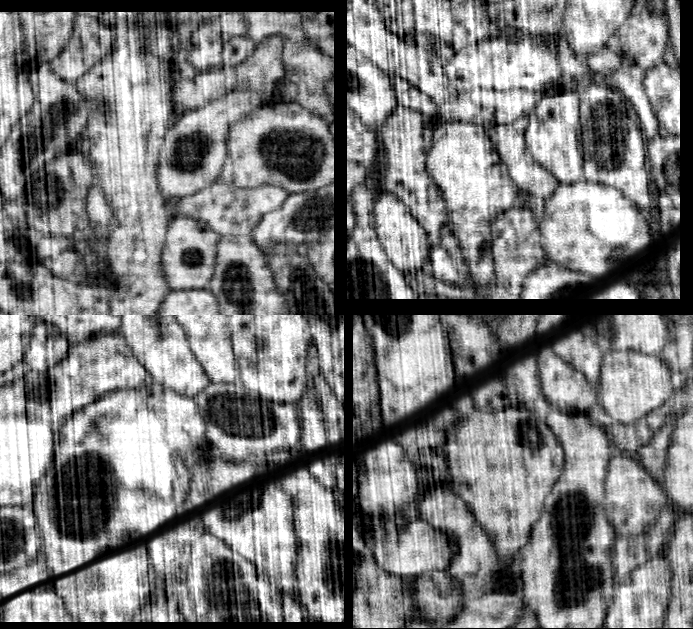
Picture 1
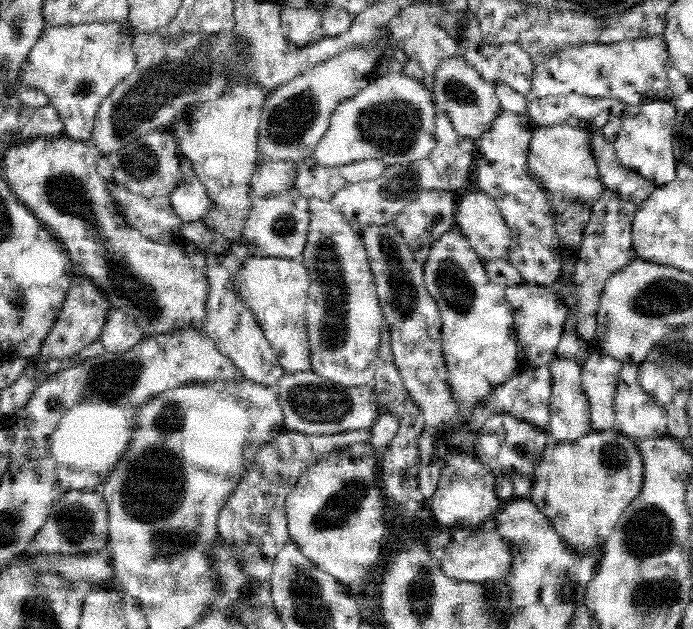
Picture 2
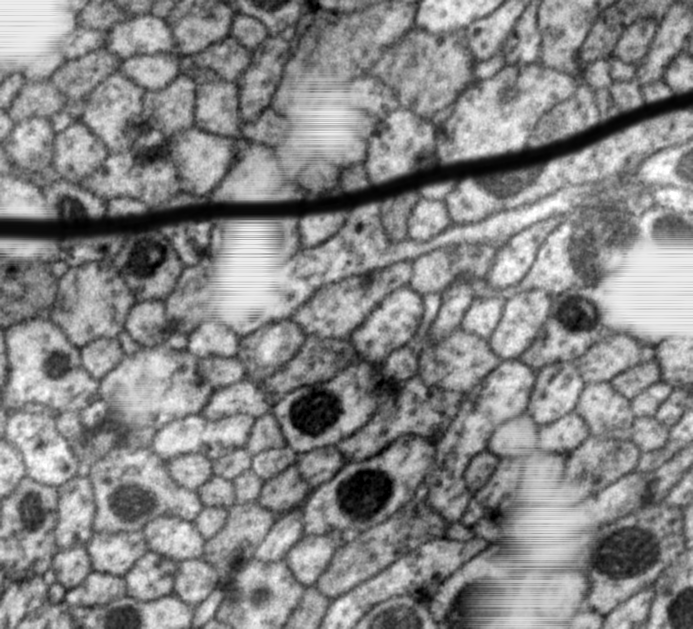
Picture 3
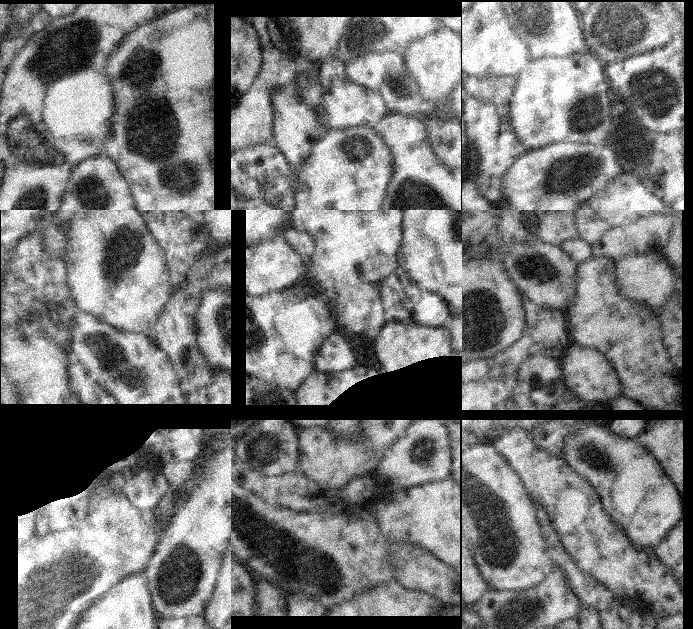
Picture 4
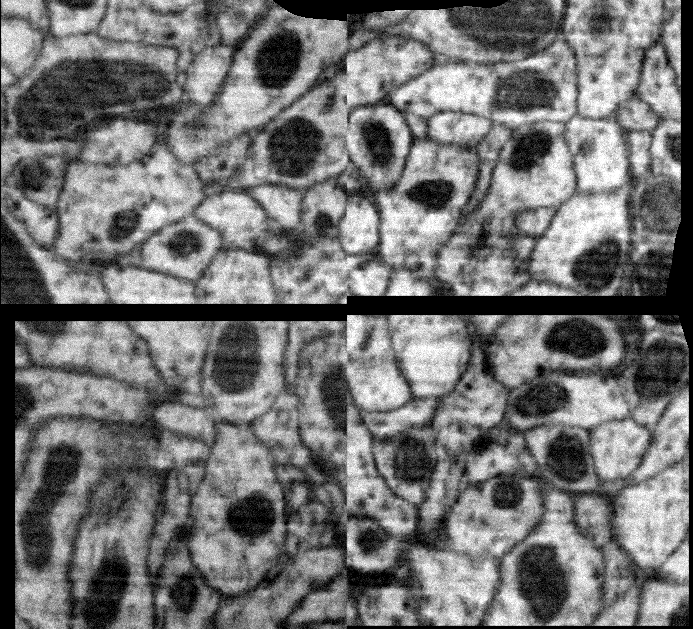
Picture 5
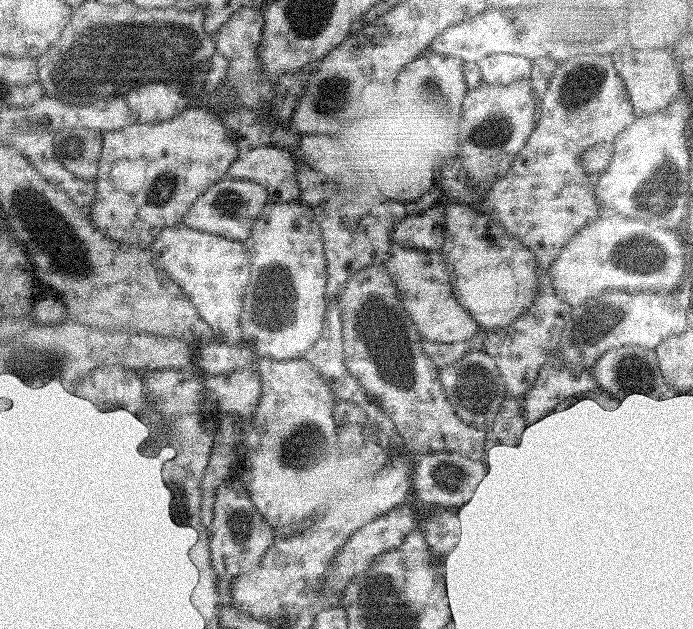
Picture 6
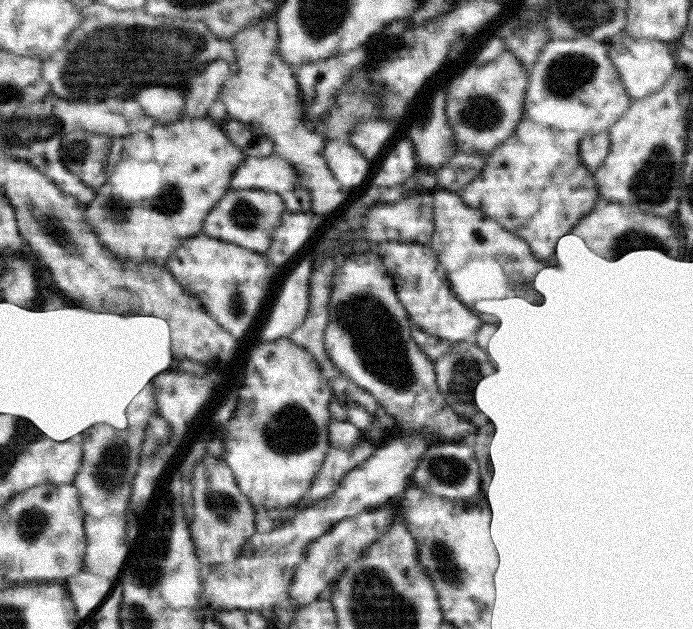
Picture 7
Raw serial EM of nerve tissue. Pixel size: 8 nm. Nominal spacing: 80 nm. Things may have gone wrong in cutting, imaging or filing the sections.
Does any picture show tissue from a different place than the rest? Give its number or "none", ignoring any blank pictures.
3

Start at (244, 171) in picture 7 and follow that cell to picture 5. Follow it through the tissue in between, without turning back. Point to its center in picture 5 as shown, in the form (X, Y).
(244, 223)

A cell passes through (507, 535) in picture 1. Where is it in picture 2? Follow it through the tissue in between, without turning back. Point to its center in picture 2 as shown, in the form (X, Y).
(583, 486)

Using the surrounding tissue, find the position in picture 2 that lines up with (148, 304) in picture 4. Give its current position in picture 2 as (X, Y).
(354, 550)

